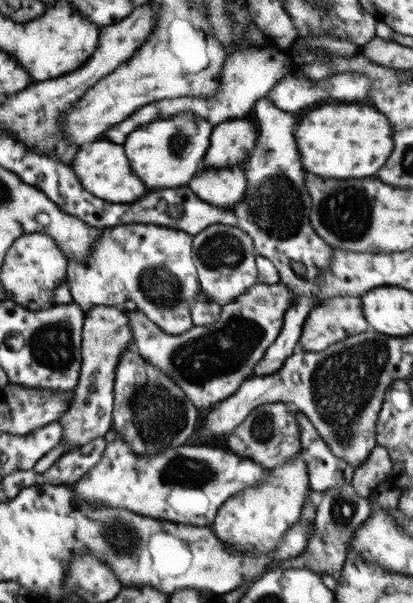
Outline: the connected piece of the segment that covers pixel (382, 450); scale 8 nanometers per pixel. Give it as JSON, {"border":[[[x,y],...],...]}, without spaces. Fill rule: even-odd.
{"border":[[[375,445],[366,459],[353,470],[351,477],[352,487],[360,497],[368,497],[374,487],[391,474],[392,462],[387,448]]]}

